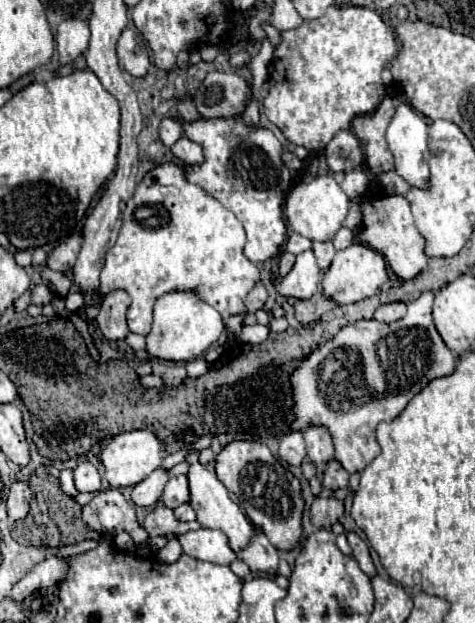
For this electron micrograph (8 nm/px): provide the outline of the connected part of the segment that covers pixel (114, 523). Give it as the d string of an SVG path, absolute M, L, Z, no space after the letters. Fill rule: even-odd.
M115 488L99 492L89 504L85 504L83 520L89 524L89 528L101 534L119 534L119 530L125 530L131 534L135 544L143 544L149 538L147 532L137 524L131 502Z

